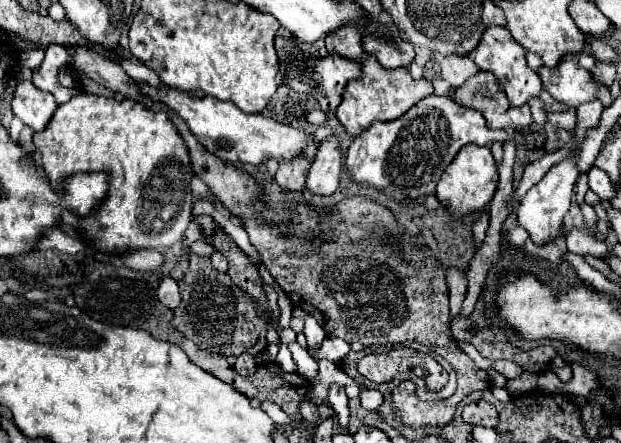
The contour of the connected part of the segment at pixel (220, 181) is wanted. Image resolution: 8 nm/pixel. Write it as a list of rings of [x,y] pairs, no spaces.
[[[72,47],[70,57],[74,65],[92,81],[112,89],[114,93],[122,93],[124,97],[138,101],[156,113],[168,113],[168,119],[186,141],[190,163],[196,175],[222,201],[230,215],[242,223],[242,227],[250,235],[252,245],[262,255],[264,267],[282,285],[286,295],[292,299],[292,305],[314,315],[314,319],[324,327],[328,335],[336,335],[348,343],[360,341],[364,345],[384,345],[402,343],[402,339],[418,339],[420,343],[430,347],[430,351],[444,357],[452,367],[456,367],[454,371],[458,375],[458,389],[444,401],[420,401],[416,393],[400,393],[400,387],[392,389],[394,407],[400,411],[400,419],[406,425],[446,425],[452,421],[456,405],[468,393],[476,391],[478,387],[490,387],[488,373],[476,367],[476,363],[456,345],[450,333],[448,287],[442,267],[436,267],[438,261],[426,247],[422,247],[422,267],[416,267],[414,263],[404,259],[404,251],[400,249],[404,229],[384,205],[374,203],[366,197],[348,197],[334,205],[330,211],[318,211],[306,201],[294,201],[290,205],[290,215],[286,221],[268,221],[268,203],[260,197],[262,187],[256,183],[256,179],[246,171],[224,163],[220,157],[214,157],[214,153],[198,143],[194,133],[188,131],[188,125],[174,111],[166,109],[166,105],[150,101],[150,97],[142,97],[138,89],[128,85],[130,77],[122,73],[122,67],[118,63],[110,61],[102,53],[80,47]]]

